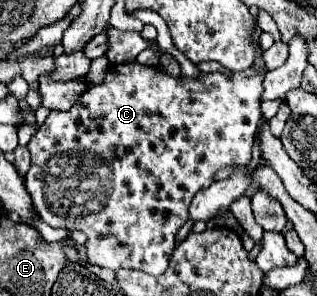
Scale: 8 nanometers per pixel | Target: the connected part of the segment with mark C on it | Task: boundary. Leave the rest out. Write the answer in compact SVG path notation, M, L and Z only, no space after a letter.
M138 61L124 63L124 65L110 65L108 71L106 71L104 81L98 83L98 85L90 85L90 87L80 95L78 103L76 103L72 109L68 109L68 111L50 111L48 119L44 121L44 125L36 131L36 135L34 135L34 137L30 139L30 143L28 143L28 151L30 151L32 161L30 161L30 169L28 169L28 173L24 175L24 185L28 187L28 193L32 195L32 203L34 203L36 211L38 211L40 219L46 221L50 227L66 229L66 231L70 231L70 233L72 233L72 231L82 231L82 233L88 237L88 241L86 241L86 257L88 257L88 263L96 263L96 265L106 267L106 269L112 269L112 271L118 271L118 269L122 269L122 267L128 267L128 269L140 269L140 271L146 271L146 273L150 273L150 275L160 275L160 273L164 273L166 267L168 267L168 259L170 259L170 255L172 255L172 251L174 251L174 235L176 235L178 229L188 221L188 205L190 205L192 197L196 195L196 191L208 187L208 185L214 181L214 175L216 175L218 169L222 169L222 167L226 167L226 165L248 165L248 161L250 161L250 153L252 153L252 145L254 145L254 133L256 133L256 129L258 129L258 123L262 121L262 111L260 111L262 77L264 77L264 71L256 73L256 71L252 71L252 69L246 69L246 71L240 71L240 73L202 73L202 75L198 75L196 79L190 79L190 77L172 77L172 75L164 73L162 69L158 69L158 67L140 65Z

